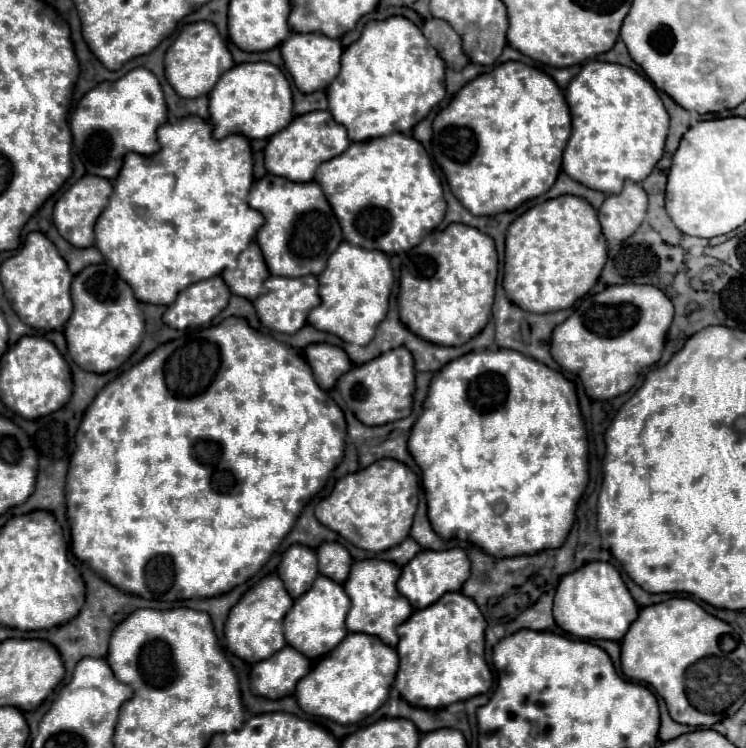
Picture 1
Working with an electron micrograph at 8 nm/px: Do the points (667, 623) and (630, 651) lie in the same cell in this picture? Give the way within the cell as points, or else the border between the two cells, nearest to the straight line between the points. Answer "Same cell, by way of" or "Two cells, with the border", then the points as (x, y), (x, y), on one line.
Same cell, by way of (650, 637)

